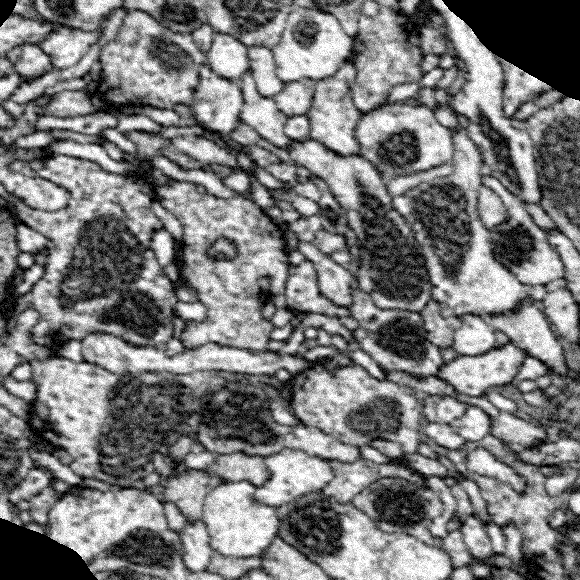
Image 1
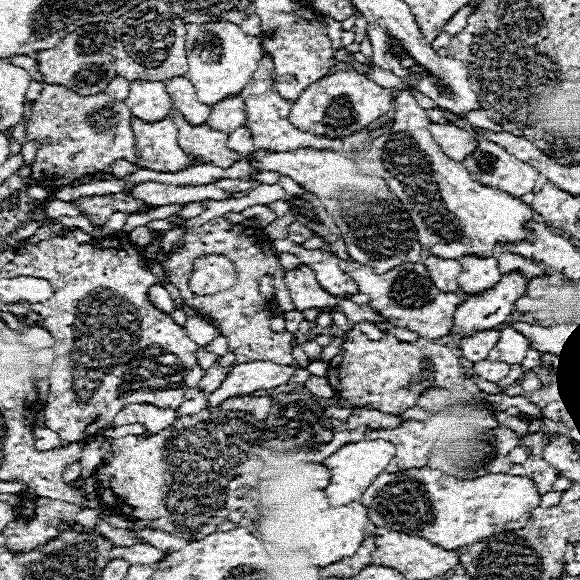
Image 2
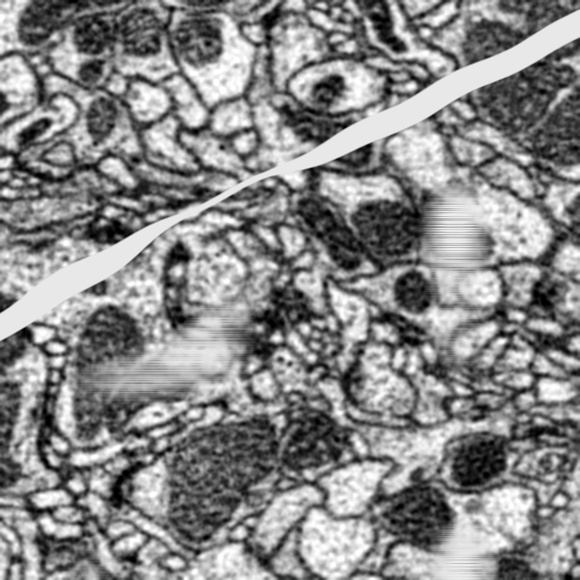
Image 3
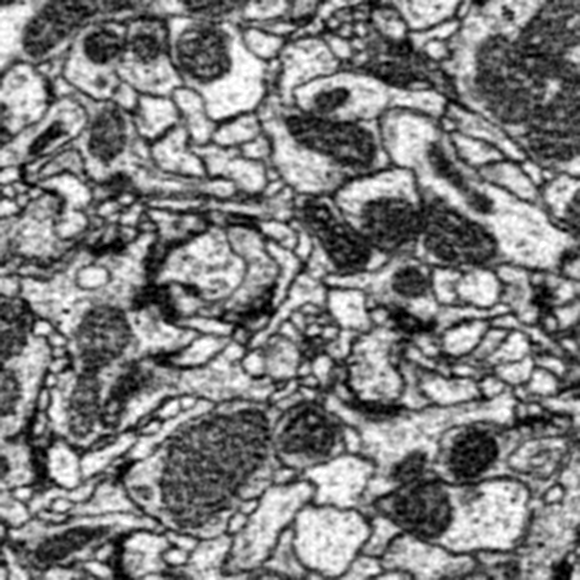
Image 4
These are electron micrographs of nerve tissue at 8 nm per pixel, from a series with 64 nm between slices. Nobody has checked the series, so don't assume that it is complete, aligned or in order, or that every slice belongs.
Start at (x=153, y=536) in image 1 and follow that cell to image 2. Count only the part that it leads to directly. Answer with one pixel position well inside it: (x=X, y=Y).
(x=209, y=579)

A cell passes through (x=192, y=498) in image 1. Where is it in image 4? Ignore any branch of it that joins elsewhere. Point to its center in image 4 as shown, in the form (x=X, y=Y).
(x=284, y=563)

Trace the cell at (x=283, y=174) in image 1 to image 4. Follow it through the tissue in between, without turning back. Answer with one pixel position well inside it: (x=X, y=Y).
(x=113, y=154)

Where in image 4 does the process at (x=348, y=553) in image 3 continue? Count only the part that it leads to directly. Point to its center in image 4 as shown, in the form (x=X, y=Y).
(x=326, y=540)

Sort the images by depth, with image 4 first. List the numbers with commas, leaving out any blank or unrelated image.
4, 3, 2, 1

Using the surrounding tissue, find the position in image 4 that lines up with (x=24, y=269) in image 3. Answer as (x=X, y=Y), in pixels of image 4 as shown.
(x=32, y=282)

